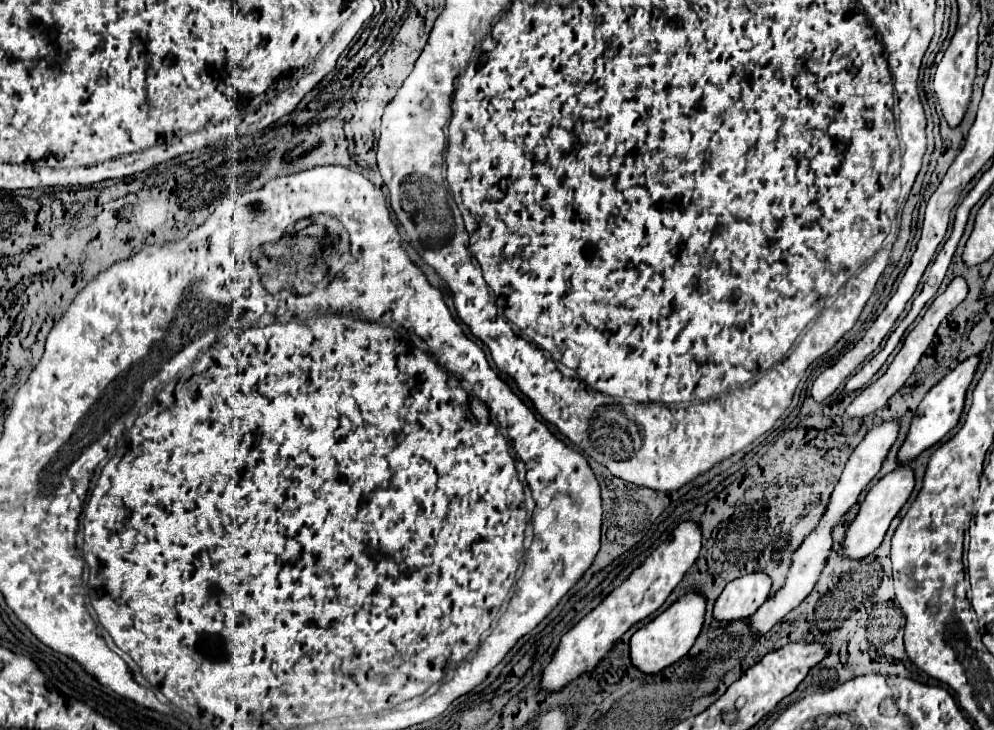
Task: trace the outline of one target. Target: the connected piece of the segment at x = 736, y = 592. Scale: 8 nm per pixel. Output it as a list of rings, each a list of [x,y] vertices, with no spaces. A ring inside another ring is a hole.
[[[764,571],[748,573],[730,581],[714,603],[714,617],[720,621],[734,621],[750,617],[770,597],[772,579]]]

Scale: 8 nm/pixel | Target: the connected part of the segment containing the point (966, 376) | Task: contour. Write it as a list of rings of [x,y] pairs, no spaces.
[[[968,357],[964,363],[960,363],[954,371],[950,371],[938,385],[934,385],[926,393],[926,397],[922,399],[922,403],[918,405],[918,409],[914,413],[914,419],[910,423],[910,431],[906,435],[906,441],[898,449],[898,465],[900,467],[912,463],[922,451],[926,451],[928,447],[938,443],[944,435],[950,433],[952,427],[956,427],[956,423],[958,423],[960,415],[962,415],[962,409],[964,409],[966,389],[968,389],[970,381],[972,381],[976,365],[978,365],[978,357]]]

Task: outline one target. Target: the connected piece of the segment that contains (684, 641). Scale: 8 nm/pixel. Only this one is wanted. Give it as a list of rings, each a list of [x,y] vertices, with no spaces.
[[[690,591],[690,593],[682,595],[664,613],[654,617],[650,623],[640,627],[632,635],[632,639],[630,639],[632,663],[636,667],[640,667],[640,671],[660,673],[664,667],[678,661],[680,657],[684,657],[690,651],[690,647],[694,645],[698,633],[702,631],[704,615],[706,615],[706,597],[702,593]]]

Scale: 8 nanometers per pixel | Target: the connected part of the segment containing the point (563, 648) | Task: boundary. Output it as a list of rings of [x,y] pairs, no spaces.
[[[682,521],[674,527],[672,539],[660,553],[650,553],[596,609],[592,609],[578,625],[574,625],[560,641],[550,665],[544,669],[542,687],[558,691],[584,671],[592,671],[596,663],[612,649],[612,645],[638,621],[652,615],[682,581],[684,573],[694,565],[702,549],[702,531],[696,521]]]

